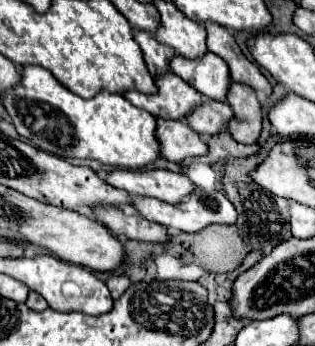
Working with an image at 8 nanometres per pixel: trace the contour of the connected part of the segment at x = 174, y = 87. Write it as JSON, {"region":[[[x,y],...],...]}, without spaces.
{"region":[[[167,71],[167,75],[159,75],[155,83],[157,93],[145,95],[141,91],[125,91],[123,97],[135,107],[163,119],[183,119],[193,107],[201,105],[203,101],[201,93],[197,93],[191,85],[183,83],[183,79],[179,79],[171,71]]]}

